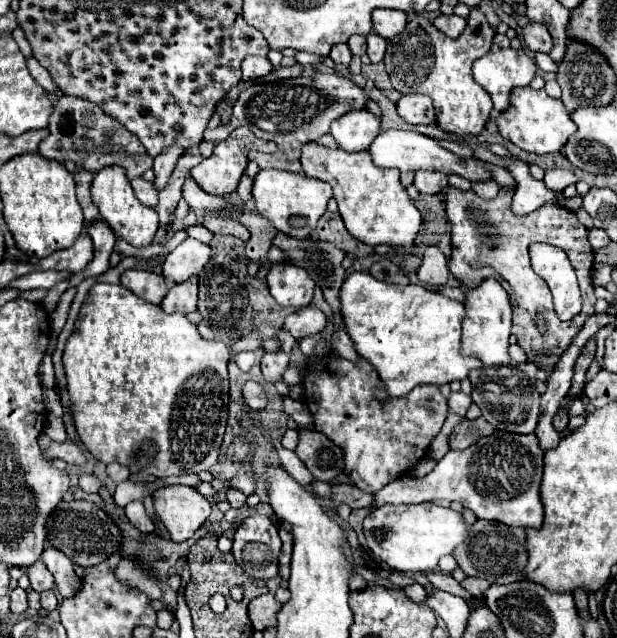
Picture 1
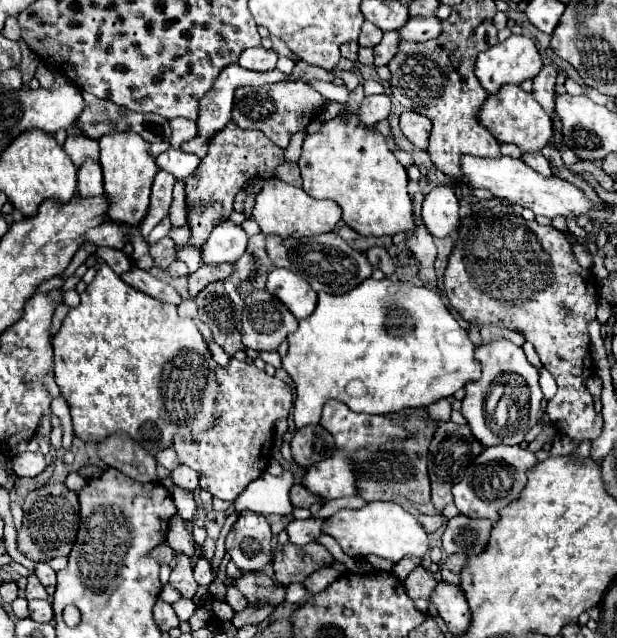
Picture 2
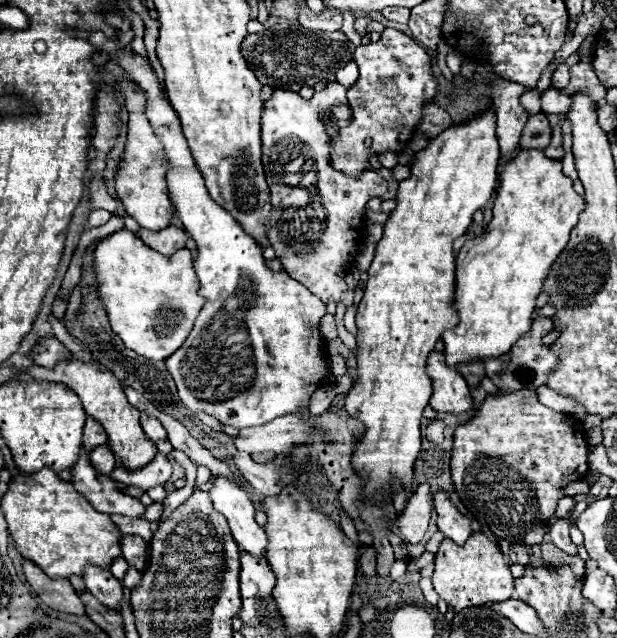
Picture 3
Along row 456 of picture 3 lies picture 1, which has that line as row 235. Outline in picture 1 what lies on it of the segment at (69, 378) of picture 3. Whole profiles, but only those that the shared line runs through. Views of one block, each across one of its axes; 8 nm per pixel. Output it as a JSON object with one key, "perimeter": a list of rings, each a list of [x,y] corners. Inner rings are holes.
{"perimeter":[[[106,166],[102,170],[98,170],[94,174],[94,182],[92,182],[92,200],[94,204],[98,206],[100,210],[100,216],[110,224],[112,232],[126,240],[128,244],[132,246],[148,246],[158,230],[158,214],[154,208],[148,208],[144,206],[132,186],[130,186],[130,180],[126,178],[124,174],[124,168],[122,166]]]}

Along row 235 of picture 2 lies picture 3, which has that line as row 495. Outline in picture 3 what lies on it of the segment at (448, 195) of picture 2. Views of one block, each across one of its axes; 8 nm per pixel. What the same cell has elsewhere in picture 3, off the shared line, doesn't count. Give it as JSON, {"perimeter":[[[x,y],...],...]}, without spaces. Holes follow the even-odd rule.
{"perimeter":[[[438,490],[432,496],[434,496],[432,500],[434,500],[436,514],[438,514],[438,530],[446,538],[454,540],[456,544],[464,544],[468,540],[468,536],[472,534],[470,520],[458,512],[458,508],[450,502],[446,492]]]}

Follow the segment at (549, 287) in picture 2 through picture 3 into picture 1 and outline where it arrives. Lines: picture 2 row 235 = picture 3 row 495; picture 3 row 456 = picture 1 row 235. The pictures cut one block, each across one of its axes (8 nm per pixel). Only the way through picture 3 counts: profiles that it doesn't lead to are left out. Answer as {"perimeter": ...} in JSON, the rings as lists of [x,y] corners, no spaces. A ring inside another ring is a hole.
{"perimeter":[[[452,186],[444,188],[446,196],[446,212],[448,220],[452,224],[452,256],[450,256],[450,274],[464,284],[466,288],[480,286],[484,278],[496,278],[504,290],[510,296],[510,304],[514,310],[514,334],[518,336],[518,346],[526,352],[528,362],[536,364],[540,370],[544,370],[548,376],[552,374],[556,362],[560,360],[562,352],[568,348],[572,338],[580,332],[586,318],[592,316],[596,296],[592,286],[592,266],[594,266],[594,250],[588,242],[588,230],[578,222],[576,214],[572,210],[546,204],[538,210],[534,210],[528,216],[514,216],[512,214],[512,190],[500,190],[500,194],[494,200],[482,200],[478,194],[464,192]],[[532,242],[548,242],[552,246],[560,246],[578,276],[580,290],[582,290],[582,312],[570,320],[562,322],[558,320],[554,306],[552,306],[552,294],[544,280],[540,280],[528,258],[528,246]],[[544,316],[550,322],[550,338],[542,338],[536,330],[534,318]]]}

